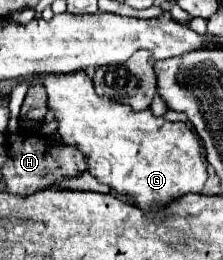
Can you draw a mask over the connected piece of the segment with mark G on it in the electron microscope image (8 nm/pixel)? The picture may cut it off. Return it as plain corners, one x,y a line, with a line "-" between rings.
85,71
73,73
45,73
23,79
27,87
43,85
47,89
47,105
57,119
57,133
65,141
65,145
77,147
87,161
89,173
99,179
101,183
109,185
119,195
141,209
157,209
167,205
171,199
187,195
187,193
201,193
207,181
207,165
201,155
201,147
197,135
185,123
171,123
163,117
155,117
149,109
133,111
125,103
111,101
109,97
99,97
93,89
93,81

